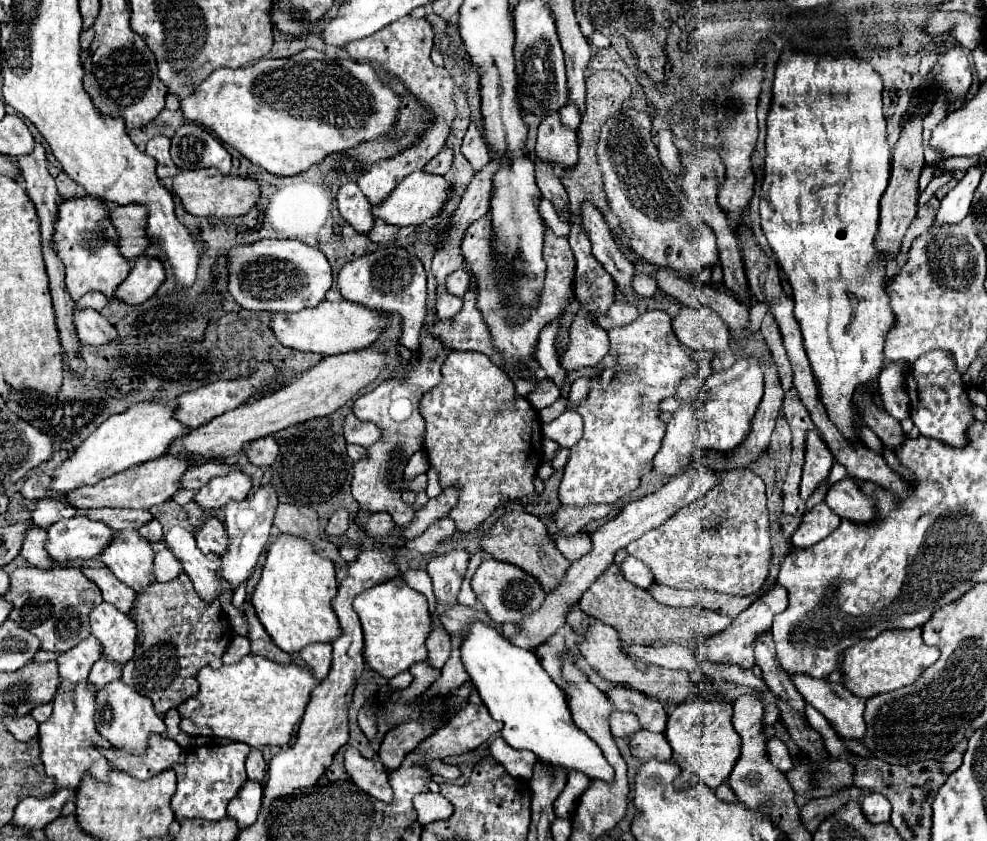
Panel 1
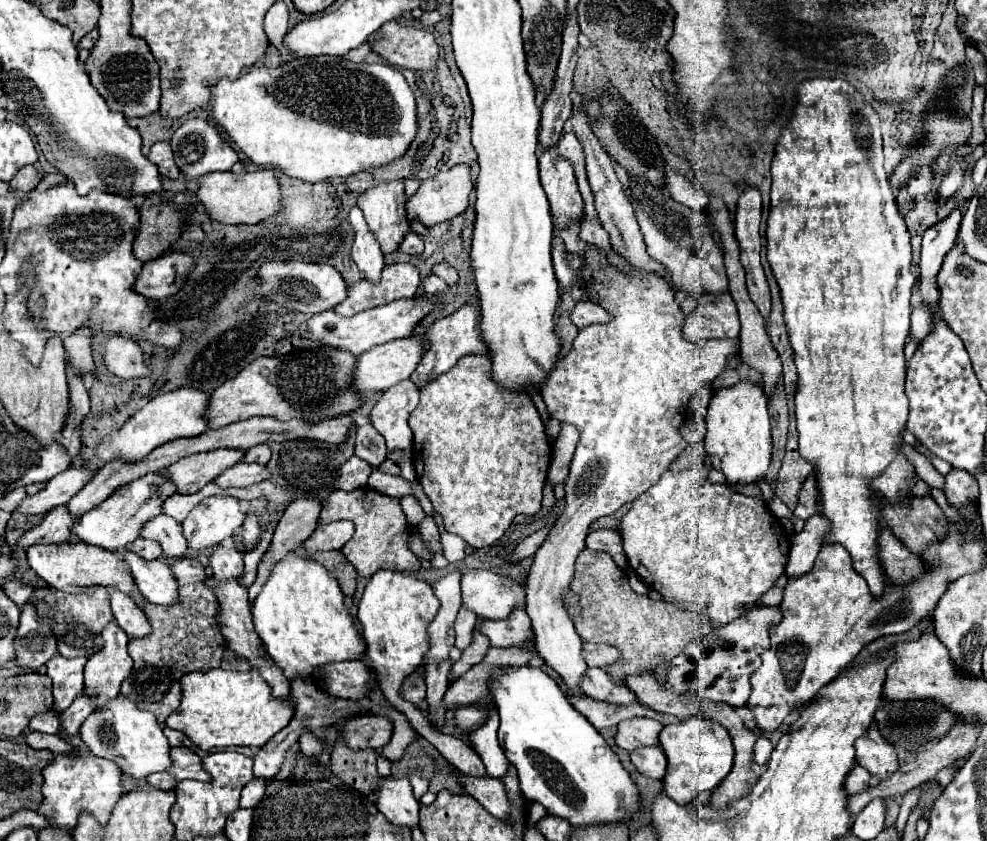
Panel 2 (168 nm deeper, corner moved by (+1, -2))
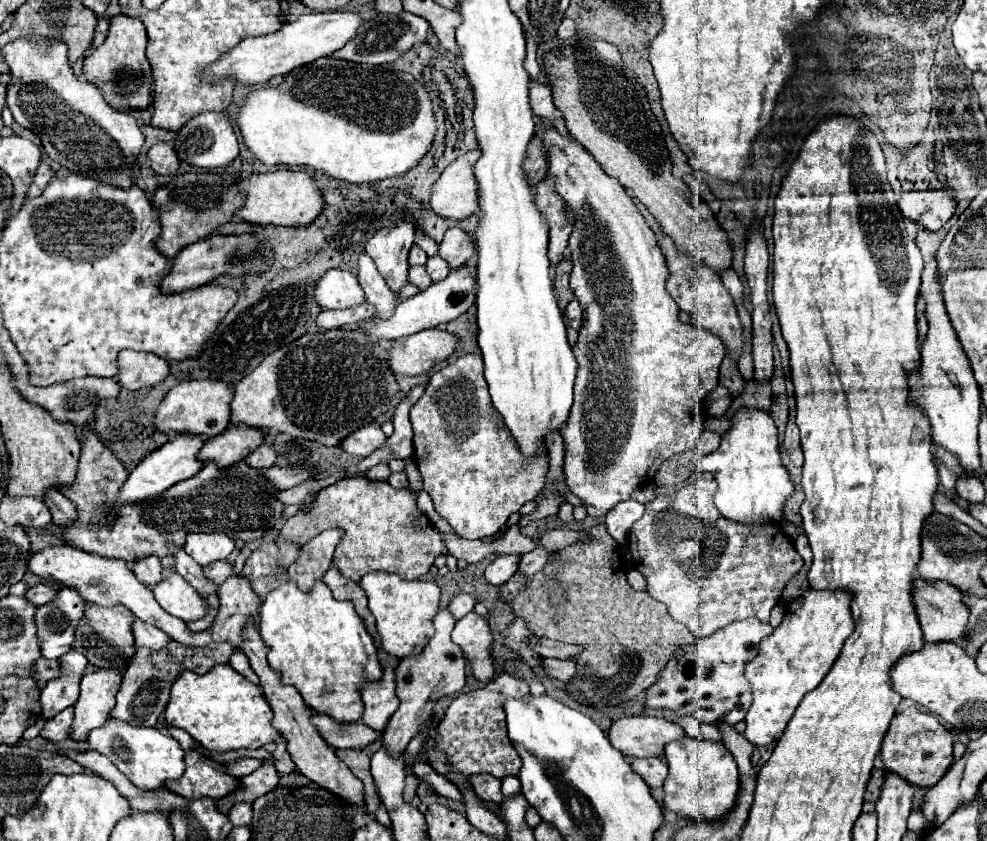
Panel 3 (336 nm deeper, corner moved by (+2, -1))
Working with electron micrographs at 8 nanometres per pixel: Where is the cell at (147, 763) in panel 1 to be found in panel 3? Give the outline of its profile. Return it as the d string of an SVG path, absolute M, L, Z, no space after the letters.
M197 750L185 754L187 770L183 778L169 780L167 790L187 798L187 800L199 800L199 798L223 798L231 792L235 792L241 782L235 780L227 772L227 768Z

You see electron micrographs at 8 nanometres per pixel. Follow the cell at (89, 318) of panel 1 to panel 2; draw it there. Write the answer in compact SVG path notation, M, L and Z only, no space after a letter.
M112 333L104 335L102 349L104 349L102 355L106 369L118 375L120 379L148 375L148 367L142 361L142 349L136 345L136 341Z

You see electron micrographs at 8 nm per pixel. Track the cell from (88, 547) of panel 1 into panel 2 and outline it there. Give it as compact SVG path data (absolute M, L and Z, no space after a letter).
M148 473L148 475L132 481L128 485L128 489L124 489L124 493L114 493L104 503L100 503L96 509L84 513L84 517L80 517L70 527L70 533L76 539L80 539L82 543L88 543L94 547L102 547L108 551L124 549L138 537L140 525L144 521L162 513L162 503L170 495L172 495L172 483L164 481L164 477L160 477L158 473Z

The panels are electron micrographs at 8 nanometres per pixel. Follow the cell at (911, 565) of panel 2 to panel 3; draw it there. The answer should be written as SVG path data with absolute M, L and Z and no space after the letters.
M919 578L919 580L915 580L915 606L917 606L919 622L921 622L921 628L925 634L925 644L967 640L969 606L963 602L963 594L955 586L951 586L947 582L929 584Z

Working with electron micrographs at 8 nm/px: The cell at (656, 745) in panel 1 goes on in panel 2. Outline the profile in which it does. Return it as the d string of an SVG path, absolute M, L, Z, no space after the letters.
M644 745L640 749L634 749L630 753L630 759L636 769L650 779L662 779L666 773L666 755L660 745Z

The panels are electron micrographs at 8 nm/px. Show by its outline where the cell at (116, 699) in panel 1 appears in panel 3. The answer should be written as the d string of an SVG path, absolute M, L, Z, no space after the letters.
M109 718L107 724L91 730L89 744L99 754L105 754L141 790L157 790L165 786L165 780L177 780L185 772L183 748L175 738L165 738L157 728L133 728L121 720Z

